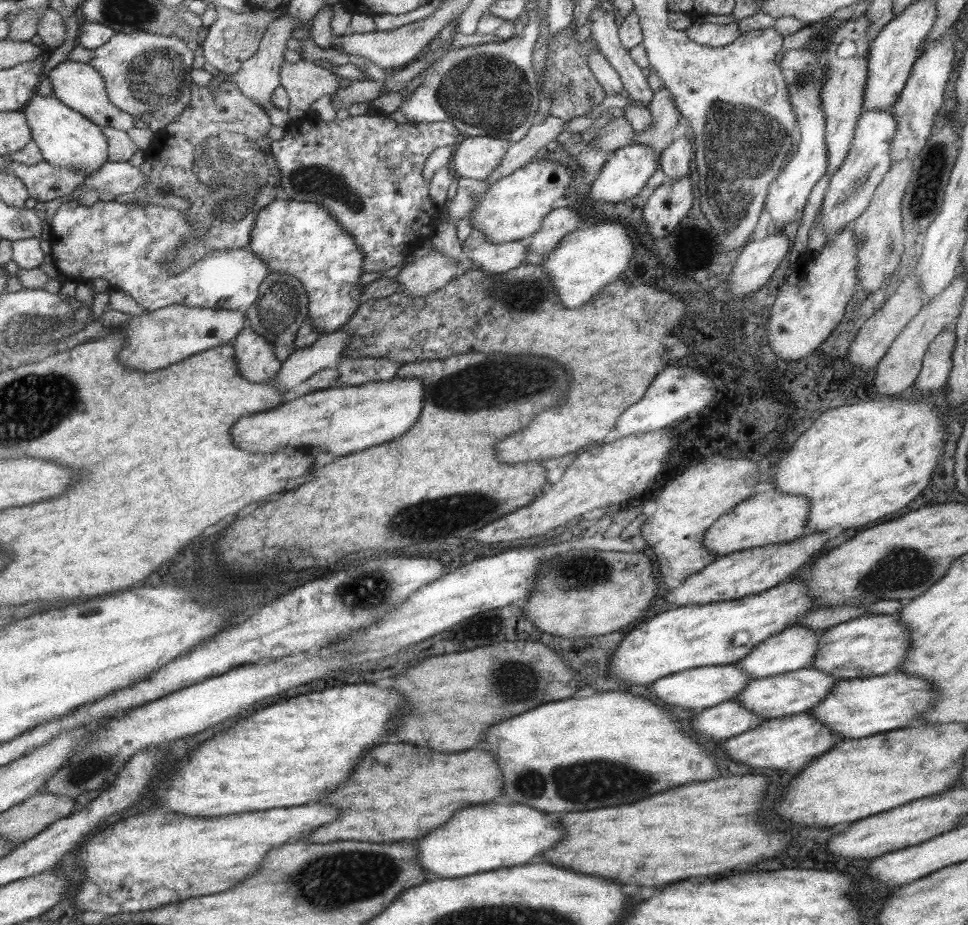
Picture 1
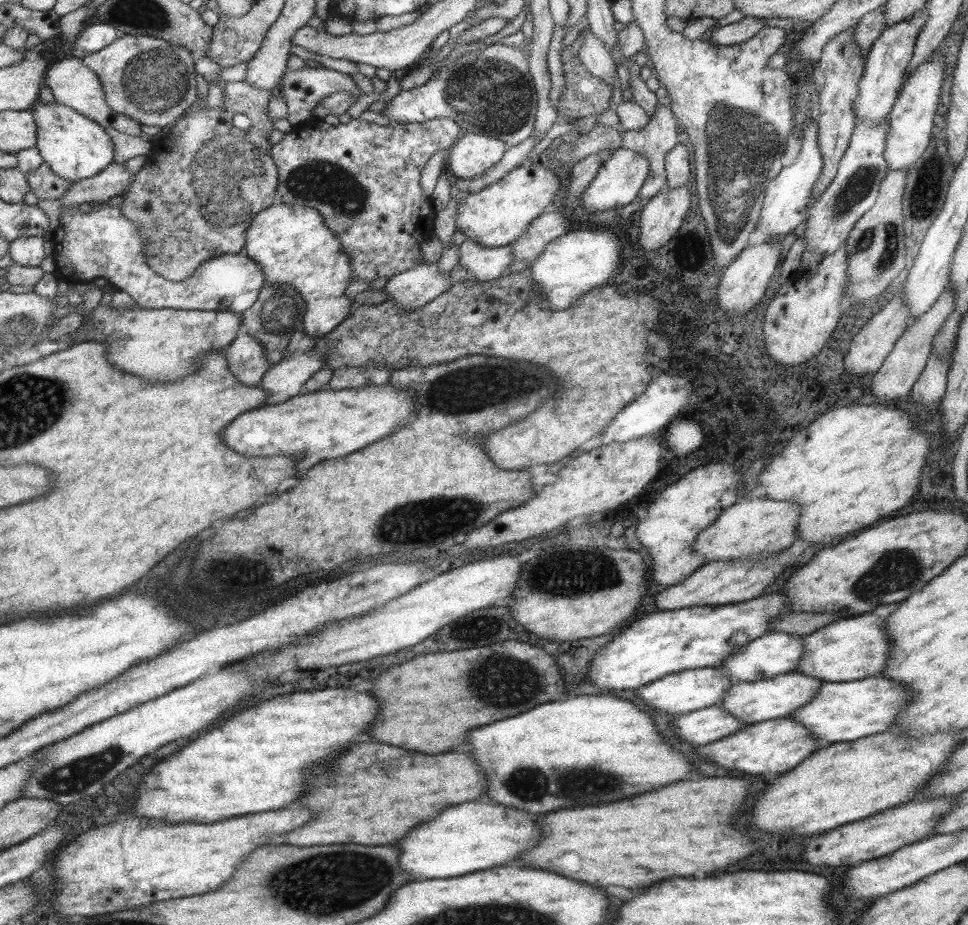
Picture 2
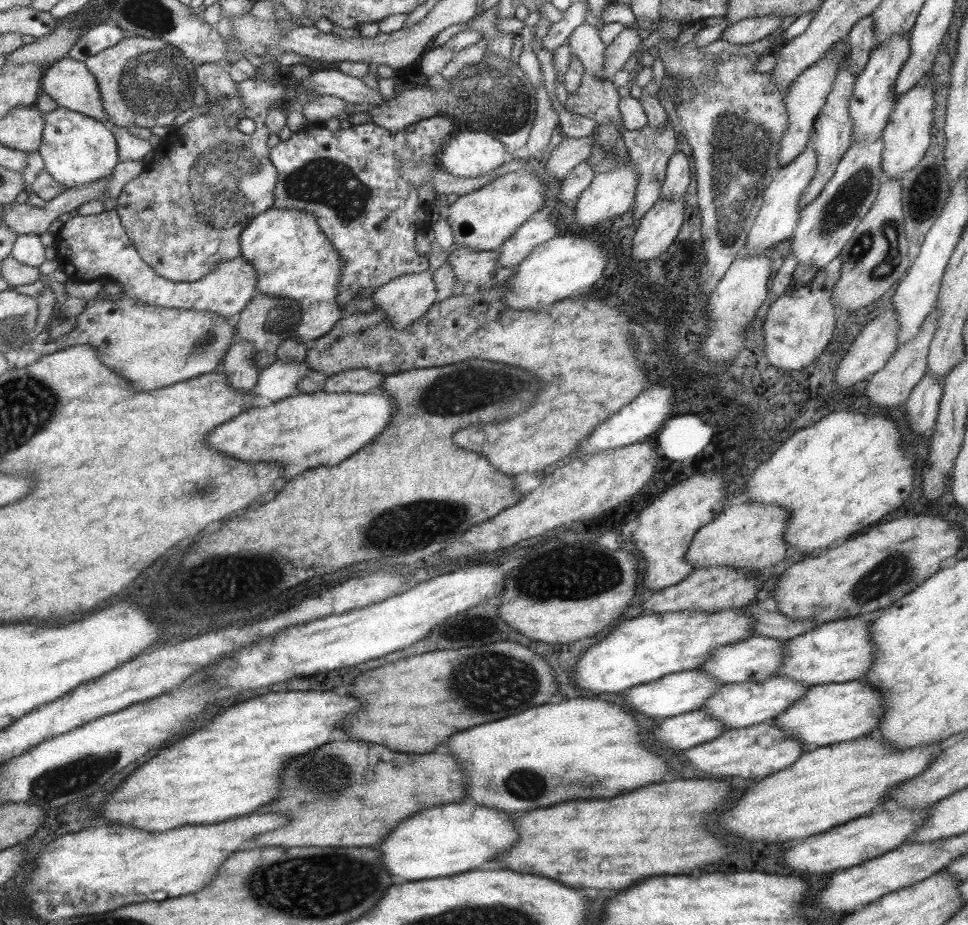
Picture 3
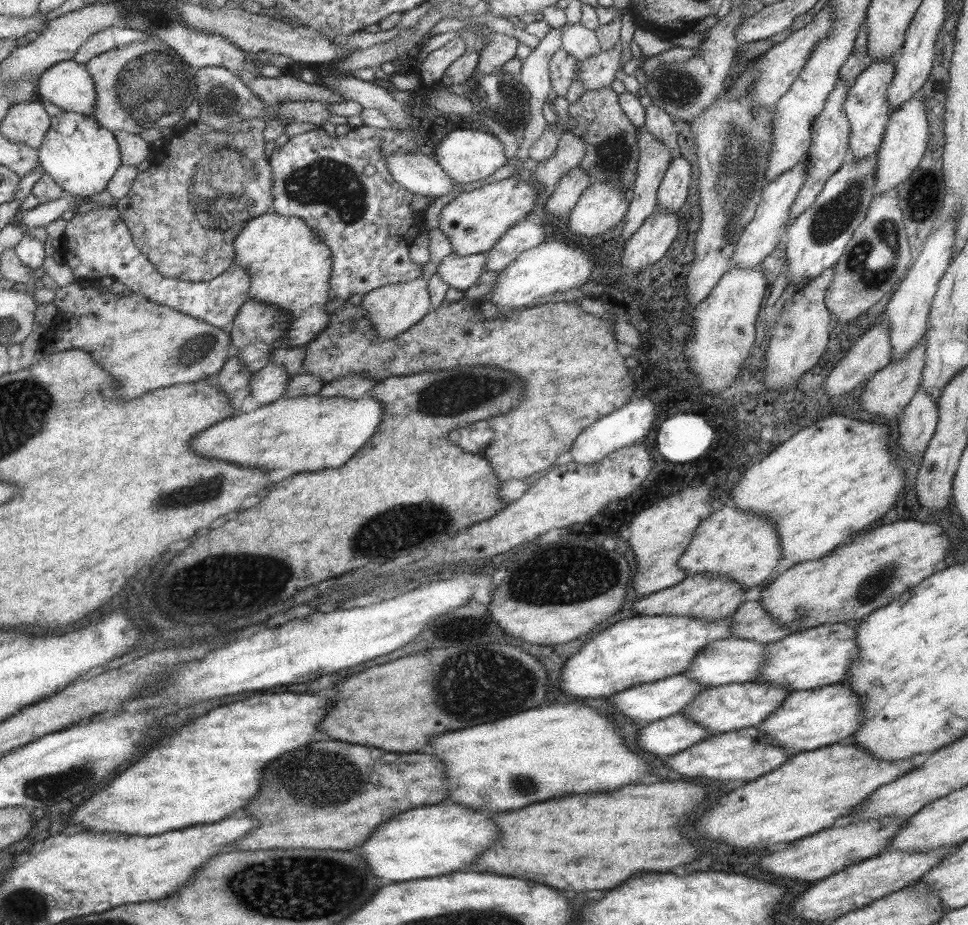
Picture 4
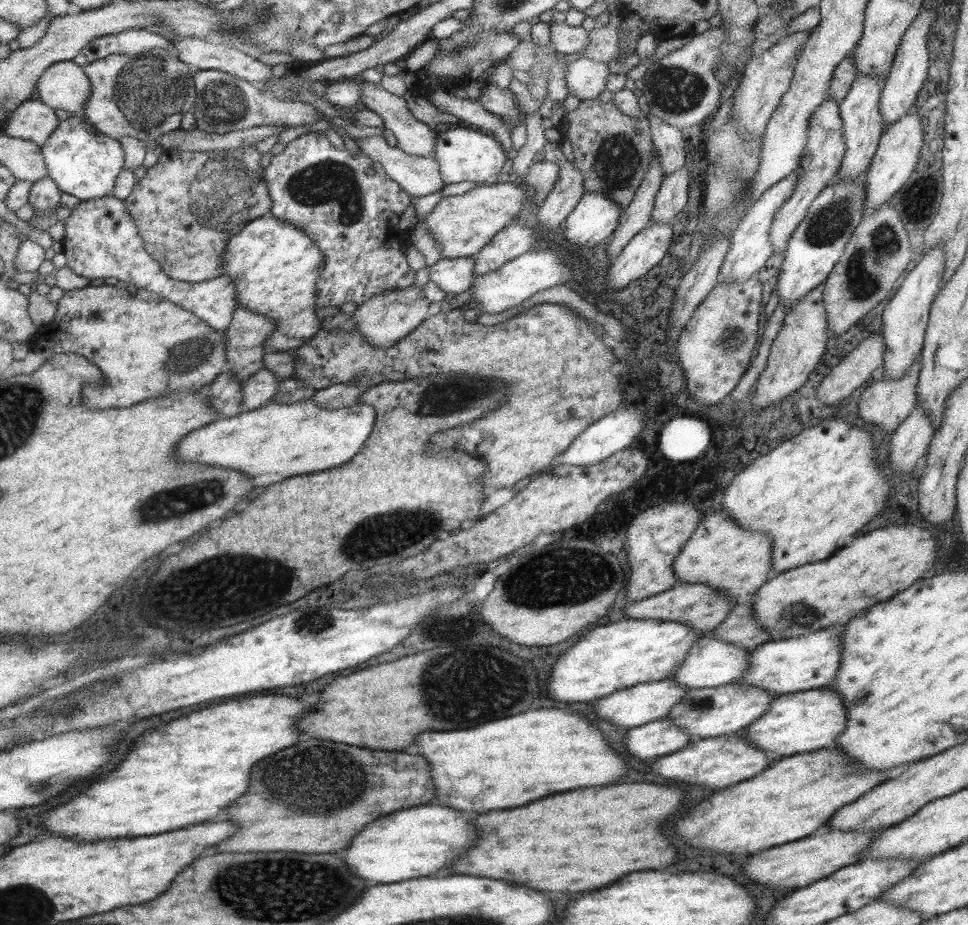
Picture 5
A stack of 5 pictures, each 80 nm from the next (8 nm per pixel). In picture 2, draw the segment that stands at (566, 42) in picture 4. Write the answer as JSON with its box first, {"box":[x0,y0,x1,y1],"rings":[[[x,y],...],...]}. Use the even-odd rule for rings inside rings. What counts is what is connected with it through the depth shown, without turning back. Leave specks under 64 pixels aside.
{"box":[576,26,617,88],"rings":[[[587,26],[582,28],[576,38],[581,40],[577,58],[592,75],[605,81],[612,88],[617,65],[612,62],[604,42],[598,39]]]}

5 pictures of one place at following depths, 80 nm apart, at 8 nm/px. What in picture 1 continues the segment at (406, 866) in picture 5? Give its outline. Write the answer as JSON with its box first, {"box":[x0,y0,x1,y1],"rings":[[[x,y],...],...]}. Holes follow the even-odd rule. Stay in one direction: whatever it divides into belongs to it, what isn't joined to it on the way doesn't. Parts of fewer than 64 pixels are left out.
{"box":[415,802,561,879],"rings":[[[483,802],[479,806],[467,806],[467,810],[459,810],[459,814],[455,814],[455,818],[451,818],[451,822],[447,822],[439,830],[431,830],[431,834],[425,834],[415,844],[419,844],[417,846],[418,866],[425,870],[425,875],[435,874],[437,878],[450,879],[493,870],[493,868],[523,864],[525,860],[537,856],[541,850],[551,848],[559,840],[559,836],[561,836],[559,824],[529,806],[511,804],[511,802],[509,804]]]}

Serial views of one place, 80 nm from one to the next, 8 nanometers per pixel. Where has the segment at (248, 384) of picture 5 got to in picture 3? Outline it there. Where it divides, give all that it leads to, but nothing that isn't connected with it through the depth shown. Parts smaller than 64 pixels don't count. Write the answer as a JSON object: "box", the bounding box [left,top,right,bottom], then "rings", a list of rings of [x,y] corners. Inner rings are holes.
{"box":[254,360,312,403],"rings":[[[277,360],[261,371],[254,392],[277,403],[298,393],[298,382],[312,370],[304,362]]]}

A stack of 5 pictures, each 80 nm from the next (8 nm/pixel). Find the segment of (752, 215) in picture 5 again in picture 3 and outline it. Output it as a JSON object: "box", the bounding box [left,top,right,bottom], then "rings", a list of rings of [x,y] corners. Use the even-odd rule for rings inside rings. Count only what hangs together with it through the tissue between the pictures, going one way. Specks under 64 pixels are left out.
{"box":[741,143,817,256],"rings":[[[808,143],[798,157],[775,173],[774,180],[765,188],[762,208],[758,211],[758,216],[755,217],[755,224],[751,225],[745,242],[744,254],[741,255],[754,256],[769,246],[774,246],[777,242],[783,242],[790,238],[790,234],[793,233],[794,226],[797,225],[798,218],[802,214],[799,200],[816,170],[817,157],[813,147]]]}

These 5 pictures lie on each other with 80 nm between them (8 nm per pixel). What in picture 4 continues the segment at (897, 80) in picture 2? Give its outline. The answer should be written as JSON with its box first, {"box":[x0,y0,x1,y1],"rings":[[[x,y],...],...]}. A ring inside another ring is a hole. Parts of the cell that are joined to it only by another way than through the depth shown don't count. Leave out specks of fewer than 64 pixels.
{"box":[843,58,894,160],"rings":[[[893,58],[887,61],[875,61],[863,69],[848,88],[846,100],[843,101],[843,110],[846,113],[846,119],[850,122],[849,143],[852,160],[860,160],[874,154],[882,142],[890,114],[886,103],[886,90],[894,76],[894,69]]]}

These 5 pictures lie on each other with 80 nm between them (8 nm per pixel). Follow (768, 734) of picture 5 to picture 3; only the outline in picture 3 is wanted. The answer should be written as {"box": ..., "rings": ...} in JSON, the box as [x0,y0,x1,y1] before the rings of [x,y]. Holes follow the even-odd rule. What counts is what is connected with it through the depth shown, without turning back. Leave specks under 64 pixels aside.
{"box":[771,681,884,752],"rings":[[[862,681],[815,685],[808,687],[797,702],[771,721],[777,723],[780,730],[790,734],[791,738],[797,738],[803,752],[809,752],[821,746],[853,741],[869,734],[884,713],[882,705],[882,691],[875,690],[874,686],[868,686]]]}

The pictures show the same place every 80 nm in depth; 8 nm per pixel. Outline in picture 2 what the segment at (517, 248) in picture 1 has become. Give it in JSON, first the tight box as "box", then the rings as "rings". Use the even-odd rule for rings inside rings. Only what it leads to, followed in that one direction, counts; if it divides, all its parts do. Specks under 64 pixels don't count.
{"box":[457,239,512,282],"rings":[[[465,239],[457,249],[457,264],[465,268],[468,277],[479,282],[496,280],[512,262],[509,245],[485,248],[472,240]]]}

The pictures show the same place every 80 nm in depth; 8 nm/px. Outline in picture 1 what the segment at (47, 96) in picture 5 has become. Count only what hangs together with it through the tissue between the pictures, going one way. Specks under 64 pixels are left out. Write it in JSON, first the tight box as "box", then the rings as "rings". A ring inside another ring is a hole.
{"box":[47,60,135,132],"rings":[[[69,60],[69,62],[63,61],[51,69],[47,73],[47,77],[53,89],[53,96],[66,103],[73,110],[86,115],[88,119],[91,119],[91,122],[102,128],[109,126],[125,132],[133,130],[135,126],[134,115],[114,105],[106,89],[106,79],[103,78],[102,71],[86,63]]]}

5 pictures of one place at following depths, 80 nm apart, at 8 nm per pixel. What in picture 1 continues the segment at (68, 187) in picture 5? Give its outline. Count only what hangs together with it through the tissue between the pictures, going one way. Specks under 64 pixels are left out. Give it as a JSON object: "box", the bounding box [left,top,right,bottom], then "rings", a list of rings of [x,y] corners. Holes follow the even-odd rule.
{"box":[24,94,110,175],"rings":[[[36,94],[24,112],[30,123],[33,141],[39,145],[44,160],[49,164],[57,168],[82,170],[90,175],[110,161],[110,142],[104,129],[57,97]]]}

